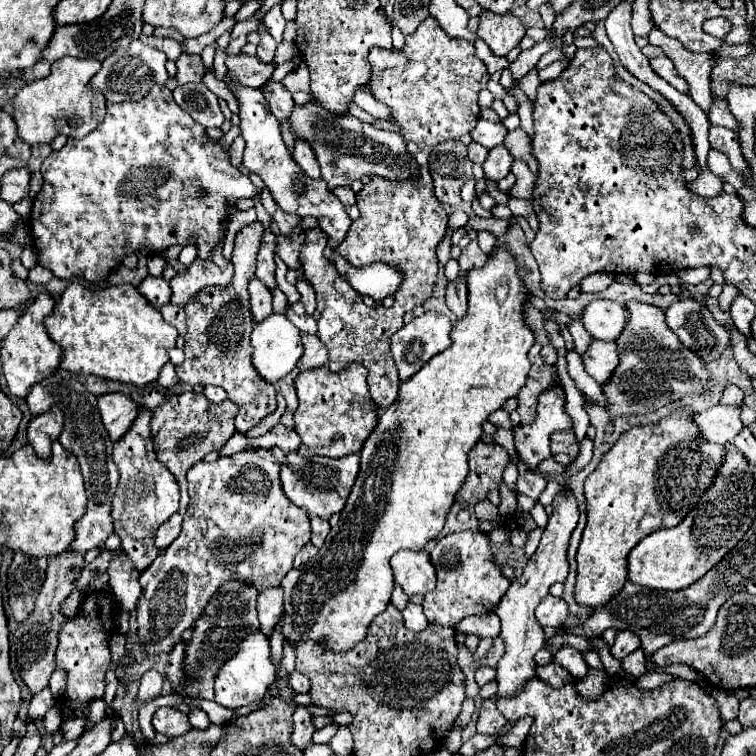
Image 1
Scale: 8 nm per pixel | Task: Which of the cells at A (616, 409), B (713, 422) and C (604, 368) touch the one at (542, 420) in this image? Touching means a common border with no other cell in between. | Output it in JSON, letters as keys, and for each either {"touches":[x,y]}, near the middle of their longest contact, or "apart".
{"A":"apart","B":"apart","C":"apart"}

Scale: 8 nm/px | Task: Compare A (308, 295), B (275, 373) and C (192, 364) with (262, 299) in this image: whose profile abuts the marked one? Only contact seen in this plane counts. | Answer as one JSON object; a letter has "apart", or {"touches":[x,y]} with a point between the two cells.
{"A":"apart","B":{"touches":[264,317]},"C":{"touches":[249,299]}}

